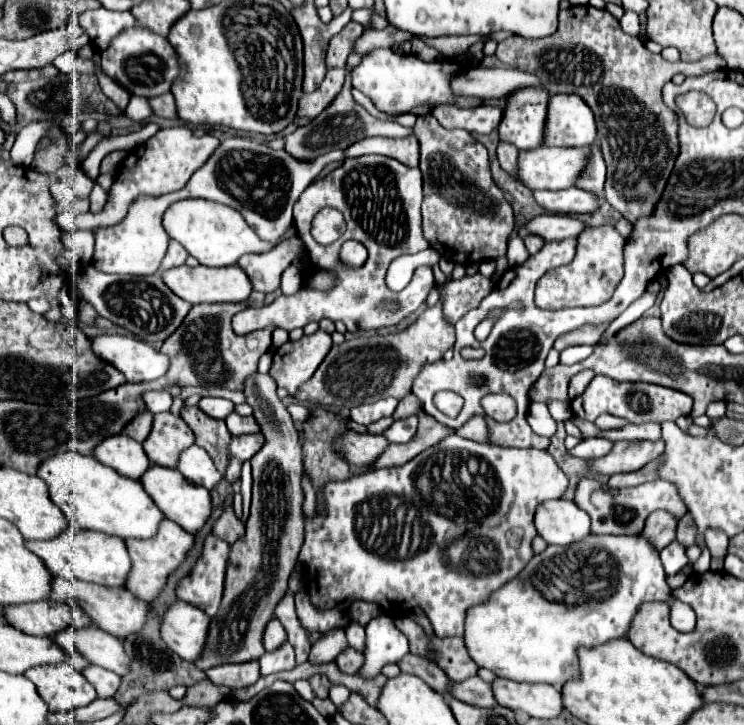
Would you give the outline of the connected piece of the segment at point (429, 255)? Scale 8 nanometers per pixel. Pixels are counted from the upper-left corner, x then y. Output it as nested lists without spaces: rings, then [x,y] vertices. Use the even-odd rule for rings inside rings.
[[[428,248],[424,252],[417,254],[403,255],[400,258],[396,258],[390,266],[388,266],[388,272],[386,272],[386,286],[394,292],[400,292],[404,290],[412,276],[414,276],[414,270],[421,265],[434,266],[436,262],[440,260],[440,254],[434,250],[434,248]]]

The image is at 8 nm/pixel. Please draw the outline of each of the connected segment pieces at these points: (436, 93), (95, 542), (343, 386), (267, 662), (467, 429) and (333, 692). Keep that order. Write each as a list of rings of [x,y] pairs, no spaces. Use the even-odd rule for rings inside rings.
[[[372,50],[364,62],[352,72],[352,86],[360,92],[364,92],[378,110],[388,114],[408,114],[414,108],[420,106],[440,106],[440,104],[456,104],[458,108],[476,108],[482,106],[484,100],[476,96],[452,96],[450,80],[462,72],[462,66],[458,62],[450,60],[436,60],[436,62],[422,62],[420,58],[412,56],[400,56],[392,50]]]
[[[68,528],[60,538],[52,540],[30,540],[26,542],[28,550],[32,550],[36,556],[44,560],[52,576],[62,576],[68,580],[84,580],[108,588],[120,588],[126,586],[132,560],[128,558],[128,550],[124,546],[122,538],[108,536],[102,532],[92,532],[92,530],[80,530],[78,534],[74,528]]]
[[[442,298],[434,304],[428,306],[416,322],[412,322],[404,332],[394,332],[386,336],[360,336],[360,338],[350,338],[344,340],[342,344],[334,344],[320,364],[320,368],[314,372],[314,378],[310,378],[300,390],[296,392],[296,400],[300,402],[312,402],[312,404],[322,404],[322,406],[336,406],[336,408],[354,408],[360,404],[370,404],[376,402],[384,396],[394,396],[396,400],[402,400],[406,394],[412,392],[412,382],[420,374],[420,370],[426,364],[442,360],[444,352],[454,346],[454,326],[446,320],[442,312]]]
[[[288,642],[284,646],[280,646],[276,652],[266,652],[258,662],[260,662],[260,674],[262,676],[278,674],[278,672],[296,668],[294,650],[292,650],[292,646]]]
[[[476,416],[476,418],[468,420],[468,422],[466,422],[462,428],[458,428],[456,432],[462,434],[464,438],[468,438],[468,440],[476,440],[476,442],[486,442],[486,444],[490,444],[490,428],[488,428],[484,416]]]
[[[332,686],[330,688],[330,700],[334,702],[336,708],[340,708],[348,700],[348,696],[350,696],[350,690],[346,686]]]

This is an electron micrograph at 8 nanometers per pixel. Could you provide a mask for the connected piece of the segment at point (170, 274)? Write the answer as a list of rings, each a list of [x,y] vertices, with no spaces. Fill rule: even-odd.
[[[180,266],[164,272],[164,284],[172,288],[176,296],[190,304],[222,304],[222,302],[246,302],[252,294],[252,284],[246,272],[240,266],[226,266],[226,268],[206,268],[206,266]]]

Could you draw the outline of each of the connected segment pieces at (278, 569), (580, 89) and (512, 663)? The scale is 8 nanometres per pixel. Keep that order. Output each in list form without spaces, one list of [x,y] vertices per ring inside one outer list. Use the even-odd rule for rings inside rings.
[[[254,374],[248,378],[244,386],[246,402],[254,408],[254,418],[260,426],[260,432],[264,434],[266,442],[258,450],[258,454],[252,458],[252,508],[250,518],[246,522],[246,534],[236,544],[230,546],[230,564],[226,572],[226,586],[224,586],[224,598],[220,612],[212,618],[208,642],[204,648],[202,658],[196,662],[198,668],[208,670],[226,662],[252,662],[258,660],[266,650],[262,644],[262,636],[266,630],[266,624],[274,618],[274,608],[288,592],[288,578],[294,570],[294,564],[298,560],[298,552],[304,542],[304,516],[302,516],[302,504],[304,504],[304,490],[302,490],[302,444],[300,434],[294,426],[292,416],[288,414],[284,402],[276,396],[276,382],[268,374]]]
[[[570,6],[568,10],[560,10],[560,26],[552,36],[540,40],[510,36],[498,44],[496,56],[504,64],[512,64],[518,70],[534,72],[544,84],[544,90],[548,90],[550,94],[580,94],[588,102],[596,116],[598,142],[608,166],[604,196],[612,204],[612,208],[618,210],[630,224],[634,224],[636,218],[652,214],[672,174],[676,154],[680,152],[678,116],[674,110],[664,106],[662,86],[678,72],[686,76],[698,76],[726,66],[726,62],[718,54],[712,54],[700,62],[668,62],[660,54],[652,54],[636,36],[626,34],[620,28],[620,22],[608,10],[598,10],[594,6]]]
[[[590,534],[588,538],[566,548],[548,546],[542,554],[536,554],[514,580],[496,590],[488,602],[484,602],[482,606],[472,606],[466,614],[464,638],[468,652],[480,668],[488,668],[496,676],[514,682],[552,684],[560,688],[570,678],[580,678],[576,658],[578,646],[596,648],[610,640],[626,638],[638,608],[646,602],[666,602],[672,598],[670,592],[672,590],[666,584],[666,572],[662,568],[658,552],[642,536]],[[554,576],[560,576],[560,586],[554,584]]]

